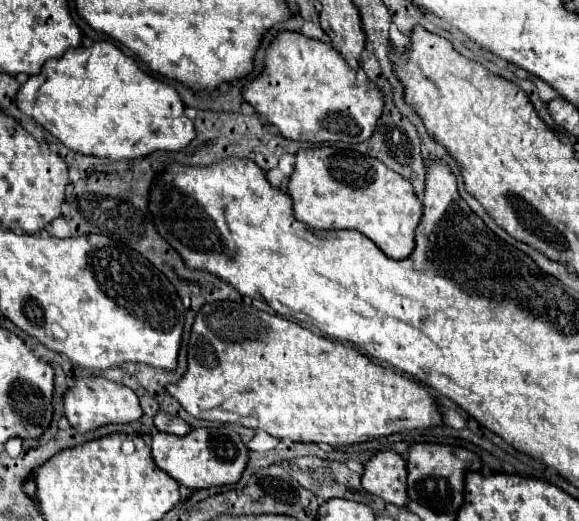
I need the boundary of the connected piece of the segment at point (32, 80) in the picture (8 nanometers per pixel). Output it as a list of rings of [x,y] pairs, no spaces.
[[[95,41],[91,47],[67,49],[61,57],[49,59],[41,73],[31,75],[17,91],[17,107],[25,115],[33,117],[51,135],[55,135],[65,147],[97,157],[133,159],[153,151],[181,151],[195,137],[193,121],[183,111],[179,93],[165,81],[145,73],[139,65],[121,53],[111,41]]]

